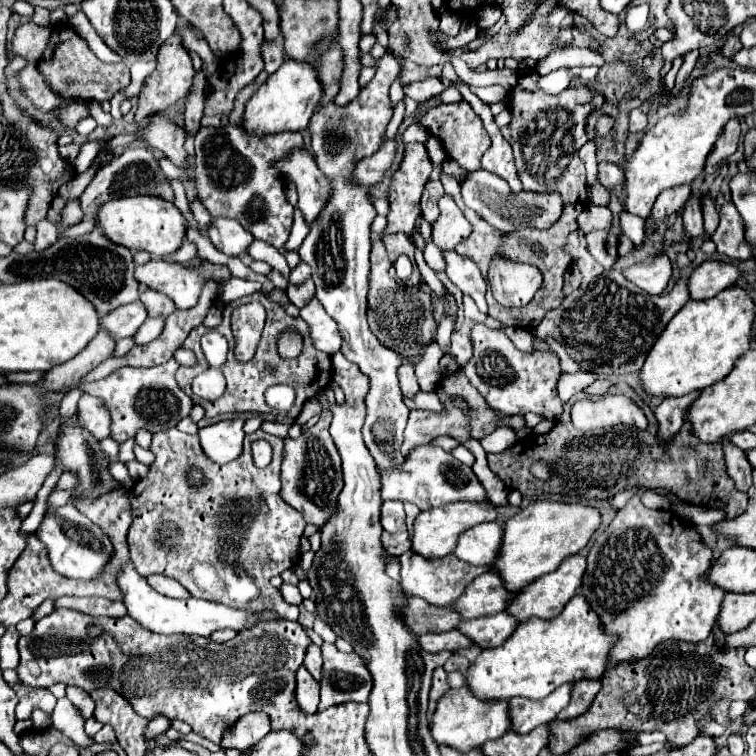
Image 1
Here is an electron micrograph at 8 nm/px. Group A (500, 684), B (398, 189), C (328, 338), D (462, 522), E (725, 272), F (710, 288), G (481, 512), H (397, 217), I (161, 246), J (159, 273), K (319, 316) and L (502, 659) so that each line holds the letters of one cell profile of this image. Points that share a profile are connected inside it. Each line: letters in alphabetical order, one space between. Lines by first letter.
A L
B H
C K
D G
E F
I
J

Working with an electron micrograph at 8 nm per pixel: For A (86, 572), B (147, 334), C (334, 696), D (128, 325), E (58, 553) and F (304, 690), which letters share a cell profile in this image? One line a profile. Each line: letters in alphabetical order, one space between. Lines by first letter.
A E
B
C
D
F

